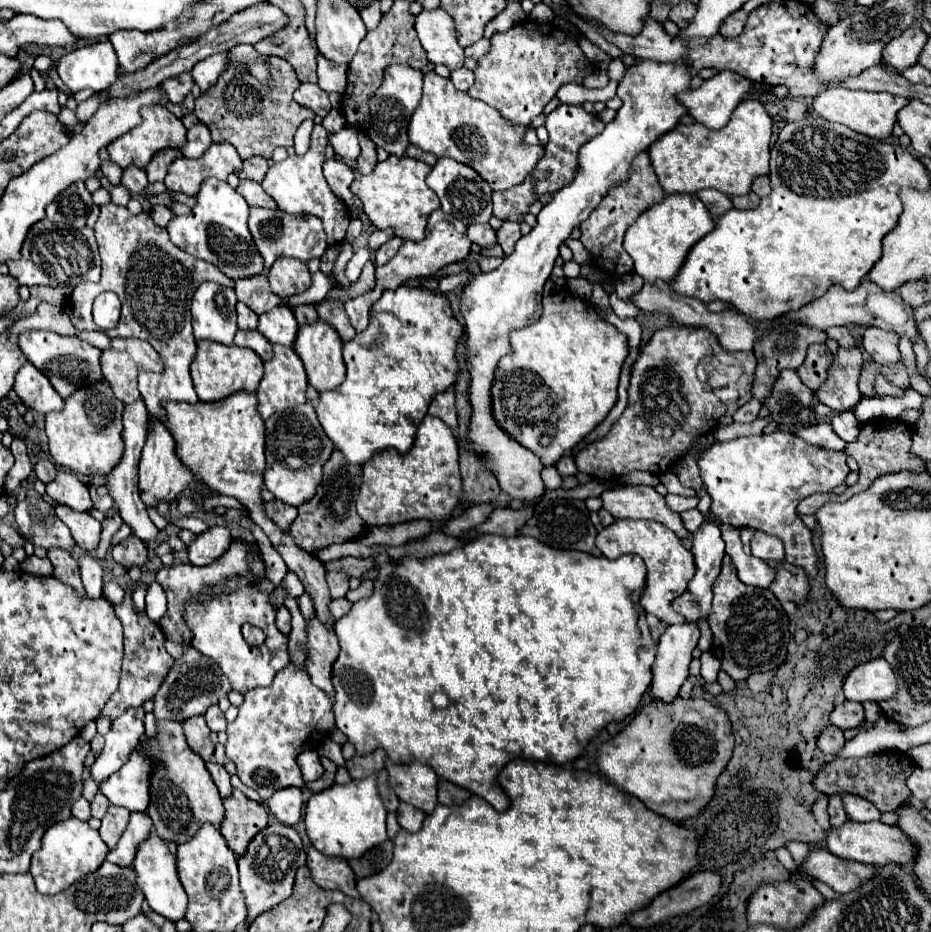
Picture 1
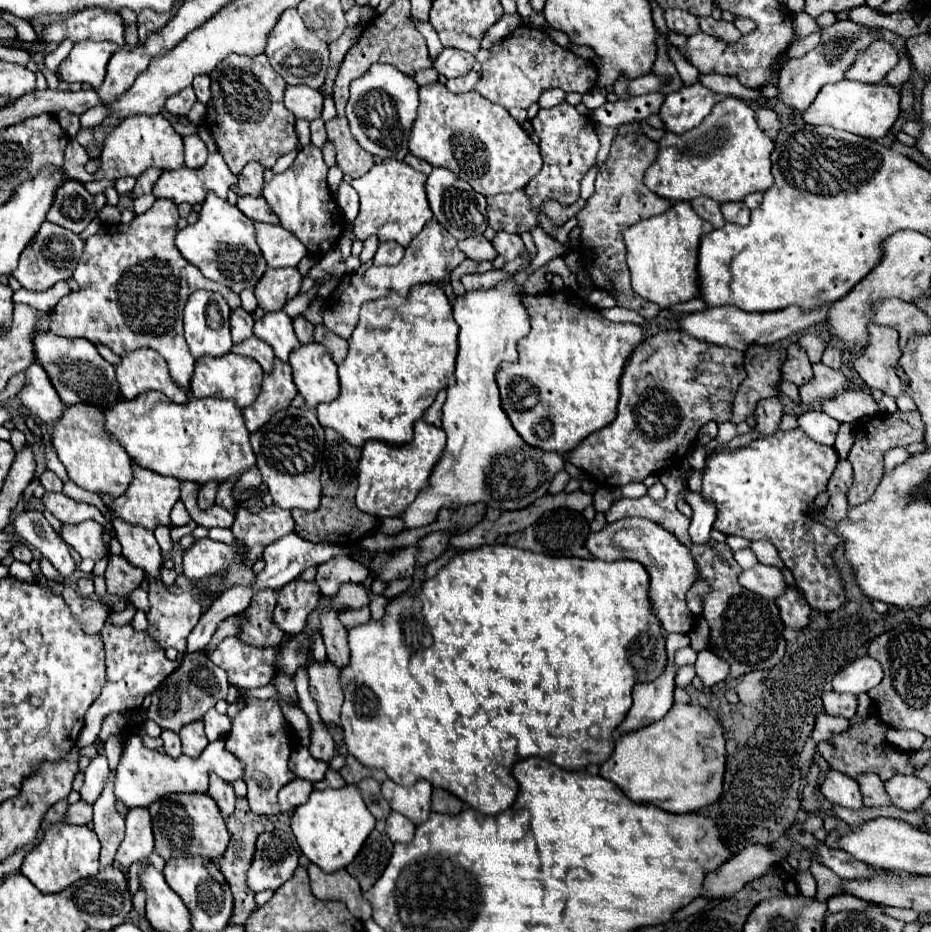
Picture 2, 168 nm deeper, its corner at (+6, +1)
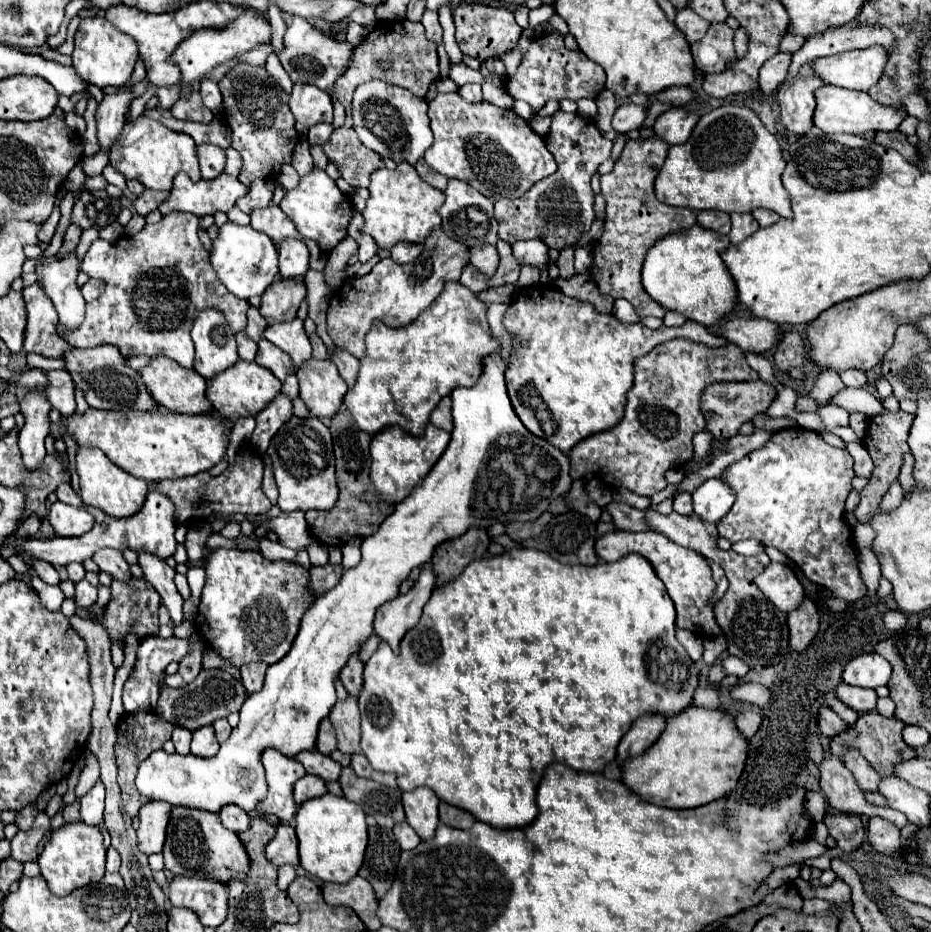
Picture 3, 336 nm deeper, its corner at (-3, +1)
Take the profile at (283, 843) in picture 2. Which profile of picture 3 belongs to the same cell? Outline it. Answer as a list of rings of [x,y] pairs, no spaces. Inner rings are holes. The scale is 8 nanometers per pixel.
[[[280,823],[276,837],[266,847],[266,859],[272,863],[274,869],[280,869],[282,865],[292,865],[296,869],[296,875],[304,875],[306,871],[300,865],[298,857],[298,839],[296,831],[288,823]]]

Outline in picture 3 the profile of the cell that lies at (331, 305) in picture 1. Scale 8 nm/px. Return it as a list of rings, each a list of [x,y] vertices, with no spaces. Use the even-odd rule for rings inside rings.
[[[334,347],[334,351],[332,351],[332,361],[336,363],[336,367],[338,367],[342,379],[348,383],[348,387],[352,387],[356,381],[358,369],[360,369],[360,361],[346,349],[338,349],[338,347]]]

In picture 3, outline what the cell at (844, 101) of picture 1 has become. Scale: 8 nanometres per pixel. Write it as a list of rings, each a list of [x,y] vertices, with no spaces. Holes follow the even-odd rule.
[[[822,85],[816,95],[816,113],[814,113],[814,125],[826,133],[852,133],[852,135],[864,135],[864,133],[878,133],[878,131],[896,131],[902,119],[906,117],[904,107],[890,107],[874,101],[866,91],[850,91],[844,87],[834,85]]]

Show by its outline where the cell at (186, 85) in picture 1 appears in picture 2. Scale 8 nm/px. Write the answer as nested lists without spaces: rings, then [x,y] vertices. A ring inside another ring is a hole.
[[[185,87],[183,91],[179,91],[177,95],[169,97],[167,103],[165,103],[165,109],[171,113],[171,115],[177,115],[177,117],[187,117],[187,113],[191,111],[193,103],[195,103],[195,93],[193,93],[193,87]]]

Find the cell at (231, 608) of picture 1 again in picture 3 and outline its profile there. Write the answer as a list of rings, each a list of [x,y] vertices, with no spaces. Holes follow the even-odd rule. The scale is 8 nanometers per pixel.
[[[262,661],[246,663],[246,665],[242,665],[242,667],[240,667],[242,683],[244,683],[244,687],[246,687],[246,691],[248,691],[248,693],[254,693],[254,691],[260,691],[260,689],[262,689],[266,669],[268,669],[268,665],[266,665],[266,663],[262,663]]]

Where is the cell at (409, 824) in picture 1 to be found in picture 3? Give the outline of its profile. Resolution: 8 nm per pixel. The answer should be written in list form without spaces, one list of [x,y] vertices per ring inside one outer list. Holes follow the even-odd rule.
[[[406,821],[394,825],[392,831],[394,831],[394,837],[396,837],[396,841],[400,843],[402,849],[414,849],[420,843],[420,837],[416,835],[416,831]]]

